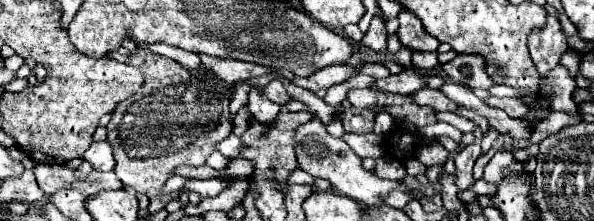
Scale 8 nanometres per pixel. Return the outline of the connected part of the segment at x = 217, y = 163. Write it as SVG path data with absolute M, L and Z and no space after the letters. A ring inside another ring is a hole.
M215 151L210 156L207 157L206 165L210 166L215 170L222 170L228 165L229 161L229 158Z

